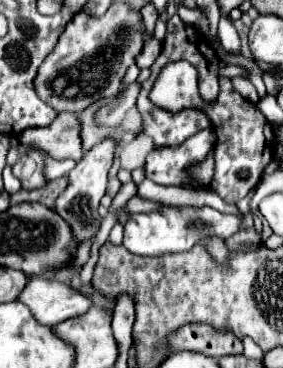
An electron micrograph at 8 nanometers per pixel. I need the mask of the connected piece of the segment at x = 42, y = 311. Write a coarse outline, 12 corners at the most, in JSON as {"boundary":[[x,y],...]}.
{"boundary":[[32,277],[18,297],[42,325],[58,325],[92,299],[56,279]]}

